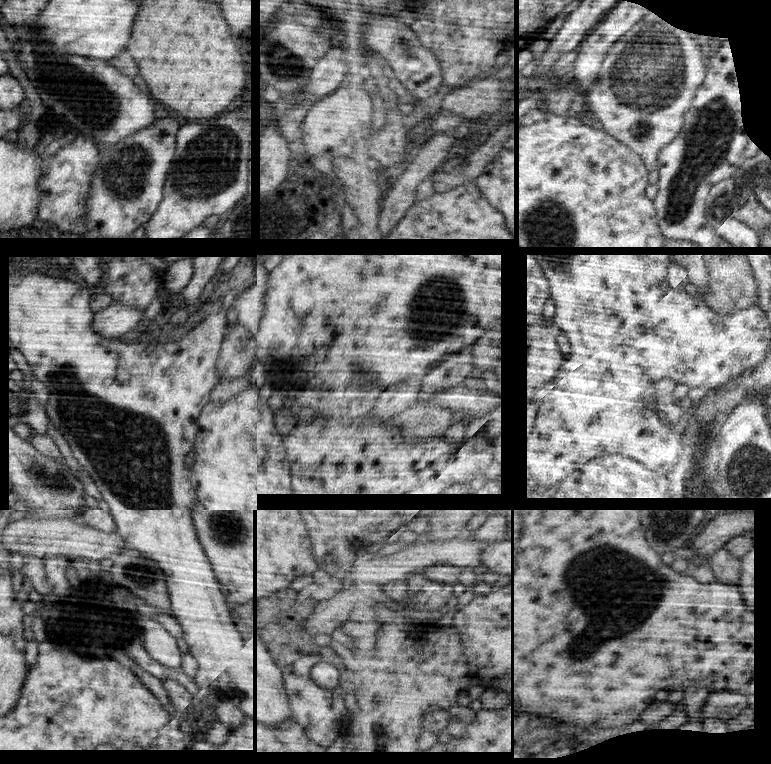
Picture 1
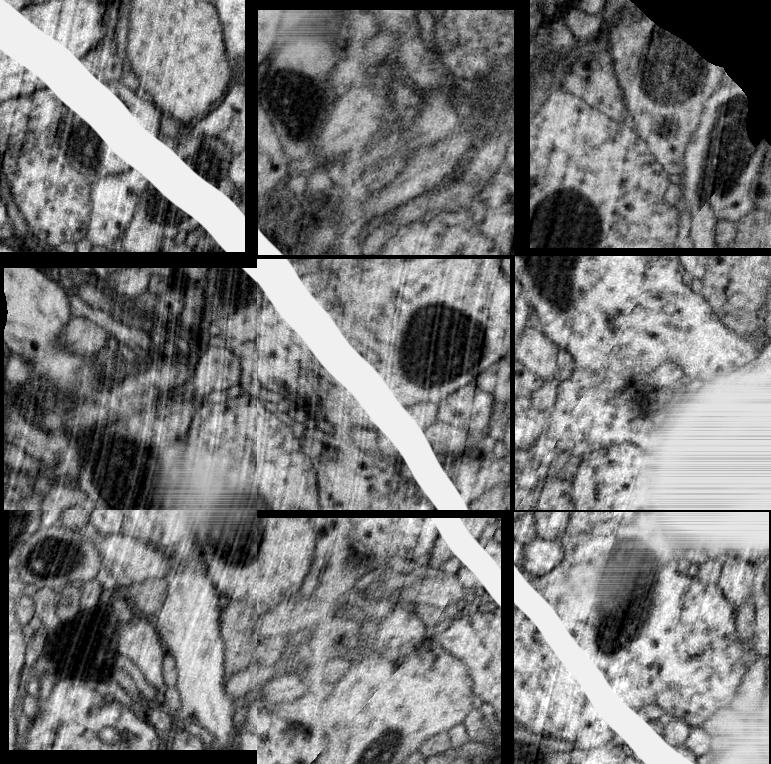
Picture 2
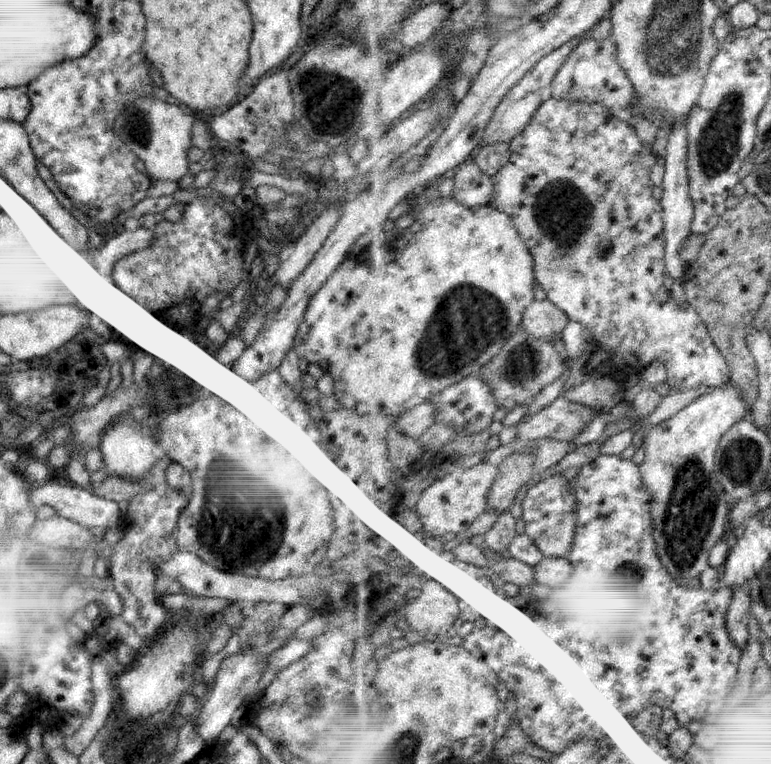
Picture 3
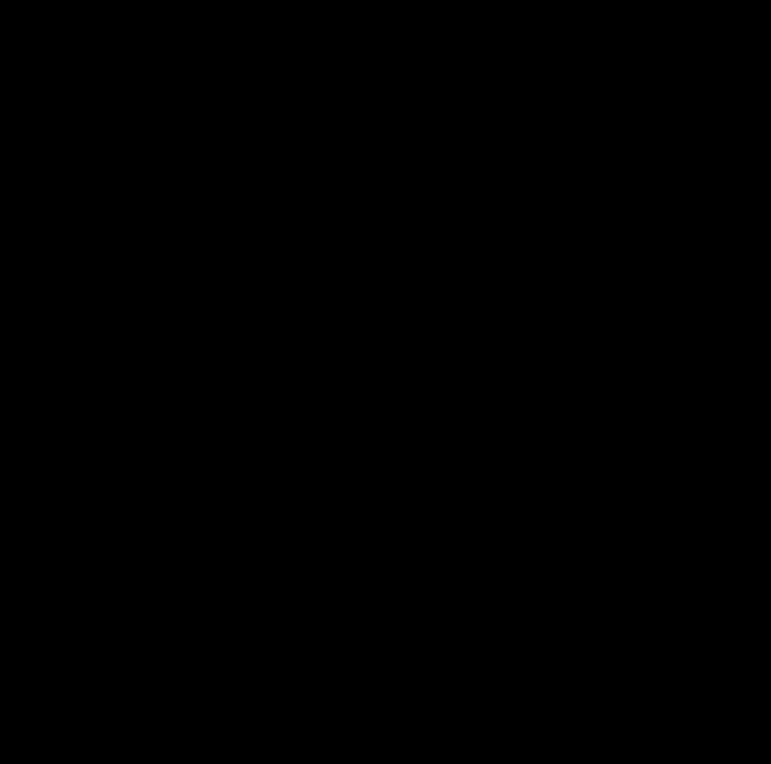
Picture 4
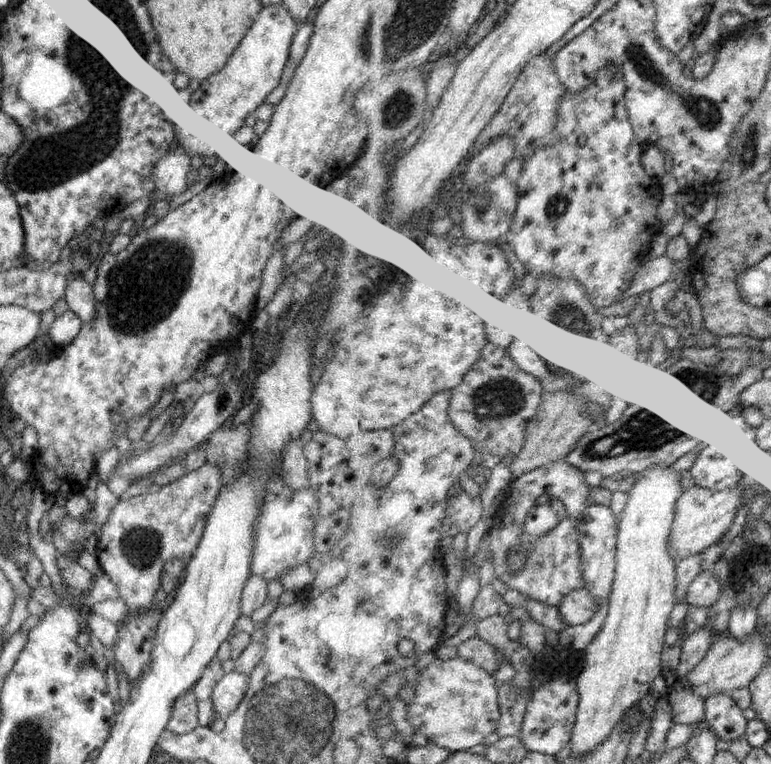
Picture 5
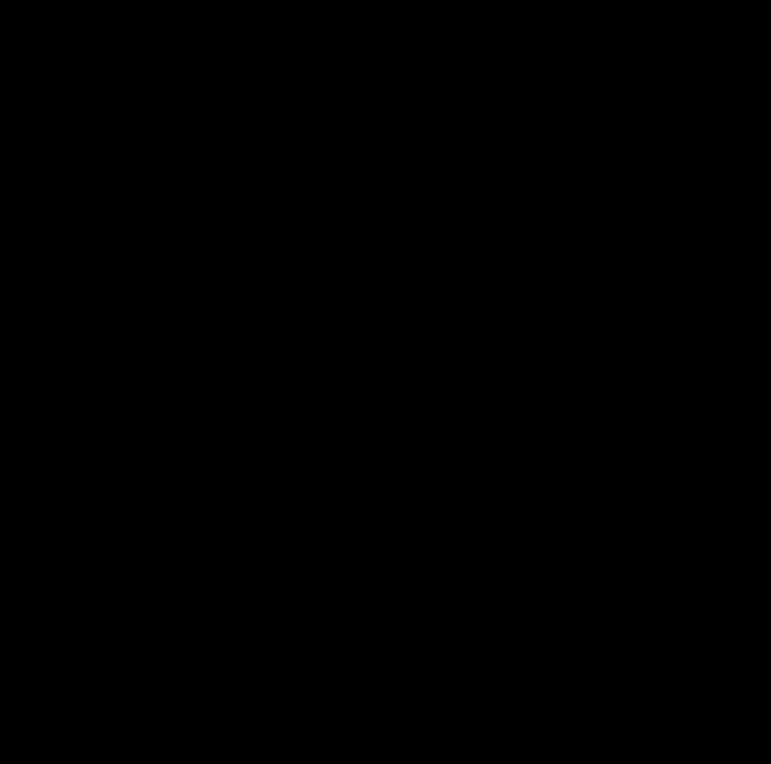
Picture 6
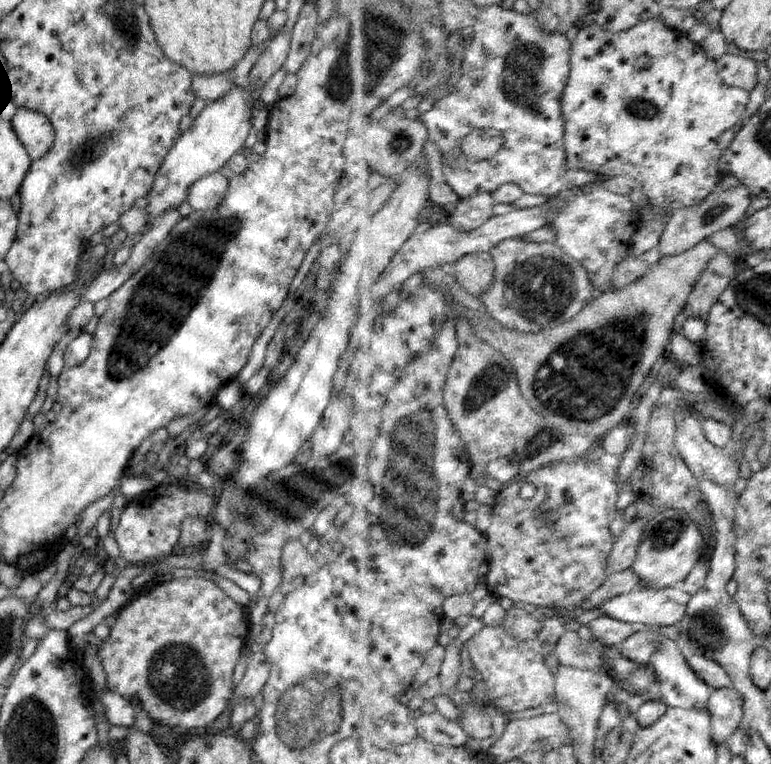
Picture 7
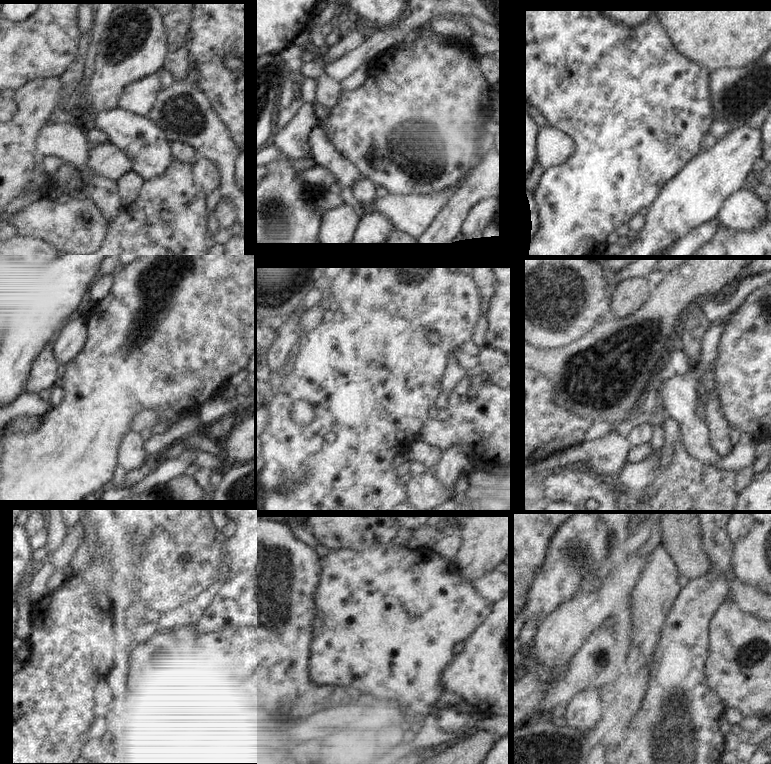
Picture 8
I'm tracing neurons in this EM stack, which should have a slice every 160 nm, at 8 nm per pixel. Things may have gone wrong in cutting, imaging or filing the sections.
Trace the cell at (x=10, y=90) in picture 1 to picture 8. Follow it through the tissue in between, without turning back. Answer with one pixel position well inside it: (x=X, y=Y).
(x=554, y=147)

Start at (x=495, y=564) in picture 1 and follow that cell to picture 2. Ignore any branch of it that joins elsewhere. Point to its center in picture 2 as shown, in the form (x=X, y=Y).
(x=542, y=558)

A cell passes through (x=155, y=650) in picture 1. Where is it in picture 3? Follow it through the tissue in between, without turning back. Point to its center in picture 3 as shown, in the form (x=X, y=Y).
(x=148, y=524)

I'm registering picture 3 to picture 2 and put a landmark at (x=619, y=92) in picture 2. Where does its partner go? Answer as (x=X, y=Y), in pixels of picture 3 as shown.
(x=614, y=83)

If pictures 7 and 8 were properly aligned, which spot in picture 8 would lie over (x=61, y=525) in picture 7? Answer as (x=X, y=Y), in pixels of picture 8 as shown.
(x=306, y=0)

